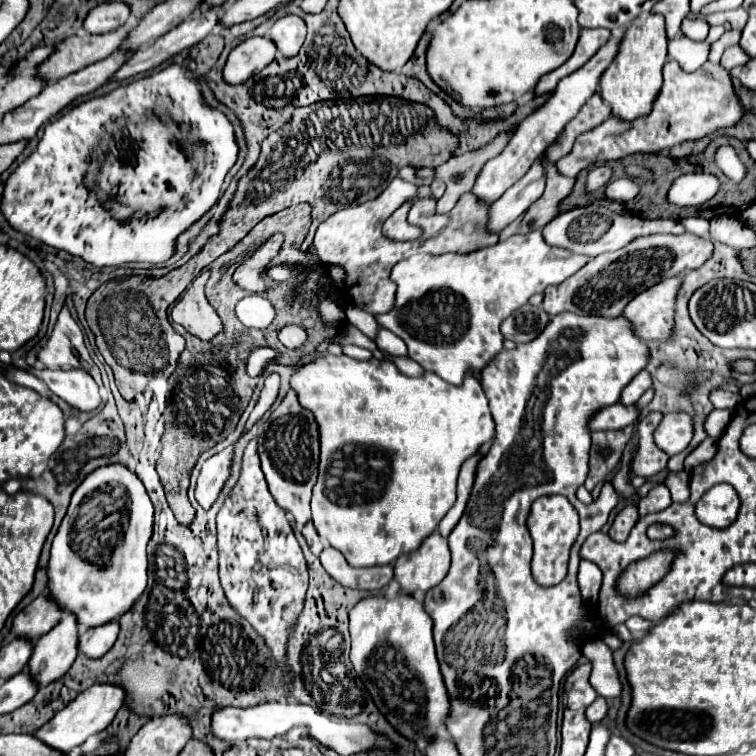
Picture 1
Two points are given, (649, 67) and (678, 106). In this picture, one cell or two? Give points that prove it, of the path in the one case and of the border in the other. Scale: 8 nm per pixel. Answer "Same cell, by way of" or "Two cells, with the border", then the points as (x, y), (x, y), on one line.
Two cells, with the border (598, 92), (606, 102), (609, 102), (613, 115), (627, 121), (645, 116), (650, 113), (653, 101), (660, 93), (663, 82), (662, 68), (669, 57)

